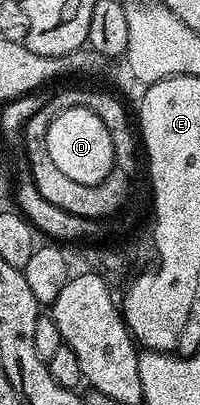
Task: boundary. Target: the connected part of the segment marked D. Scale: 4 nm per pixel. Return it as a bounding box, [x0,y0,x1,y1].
[45,108,119,186]

